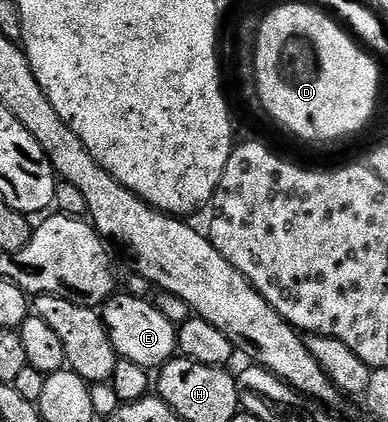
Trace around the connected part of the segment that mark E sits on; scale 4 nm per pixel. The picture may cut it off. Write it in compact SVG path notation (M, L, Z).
M115 294L106 301L101 314L112 346L121 359L144 366L147 370L157 370L169 360L175 359L178 329L172 322L168 322L168 318L164 318L164 314L160 314L157 303L135 296Z

